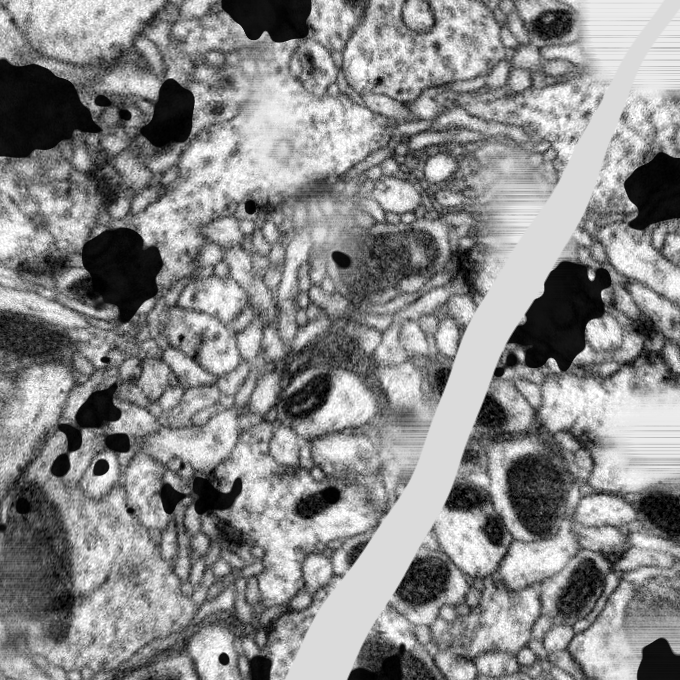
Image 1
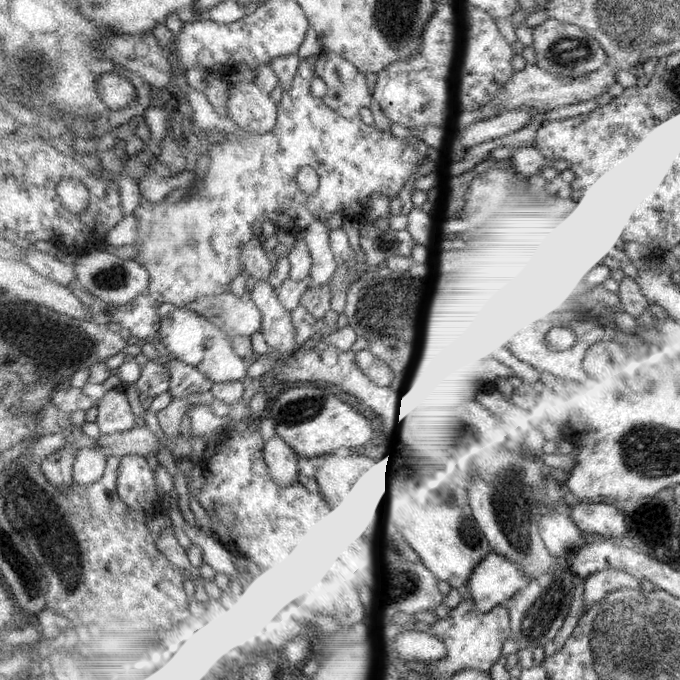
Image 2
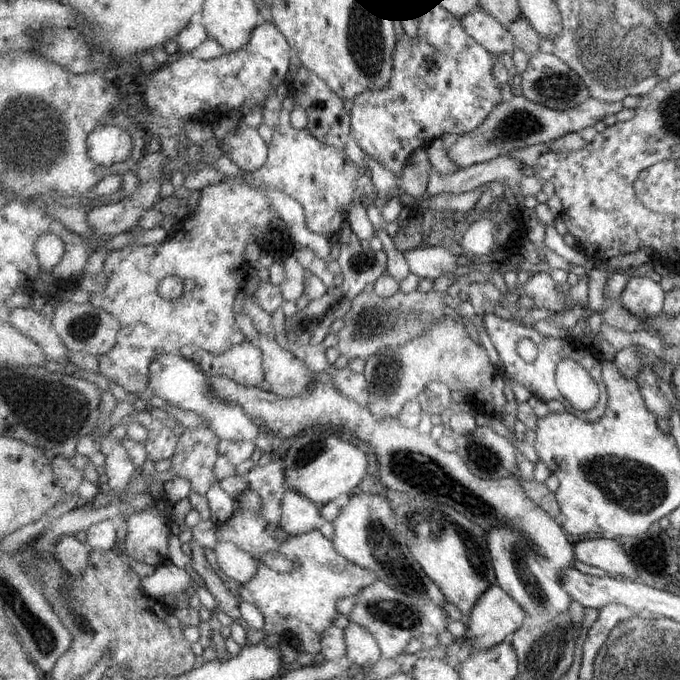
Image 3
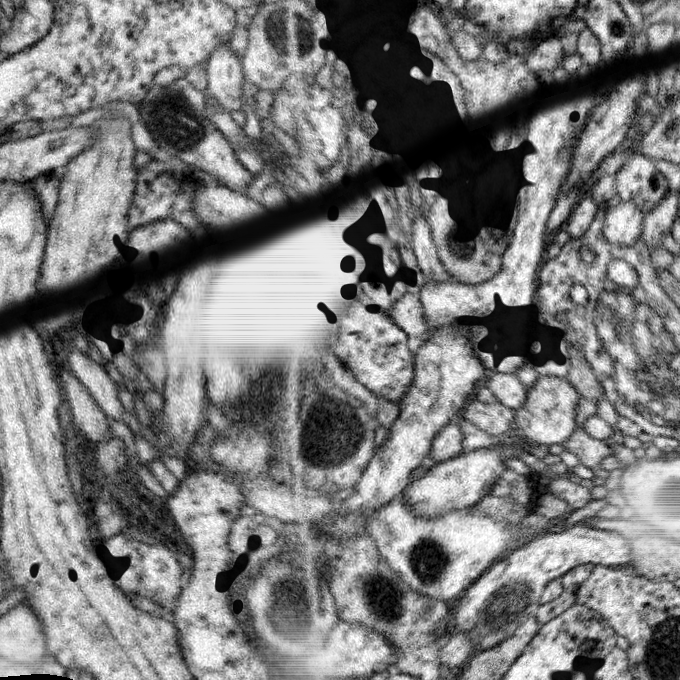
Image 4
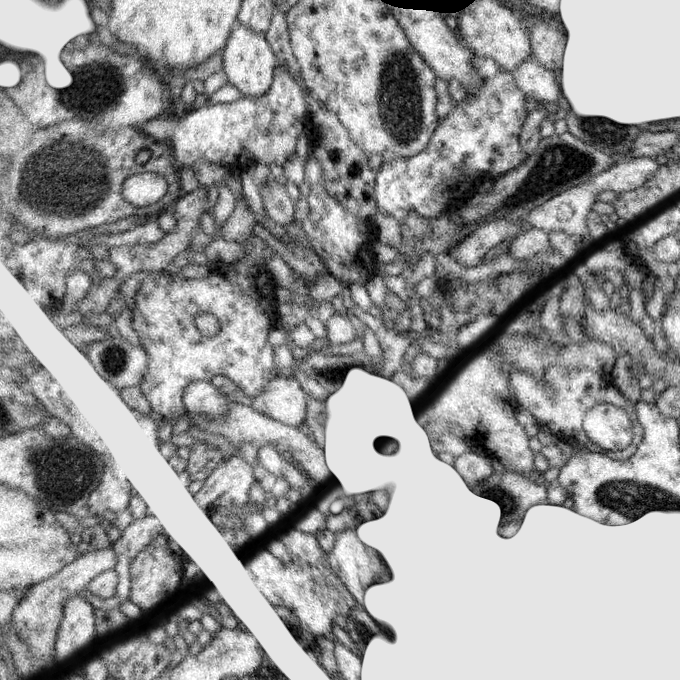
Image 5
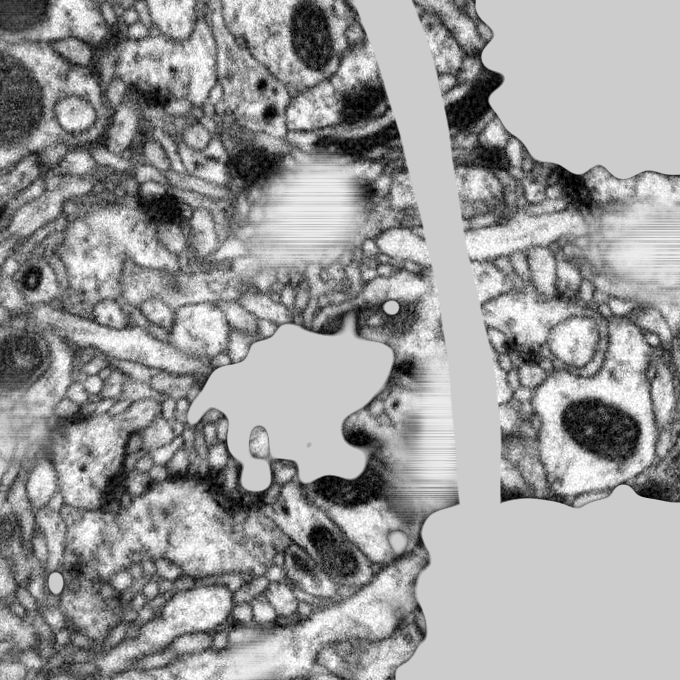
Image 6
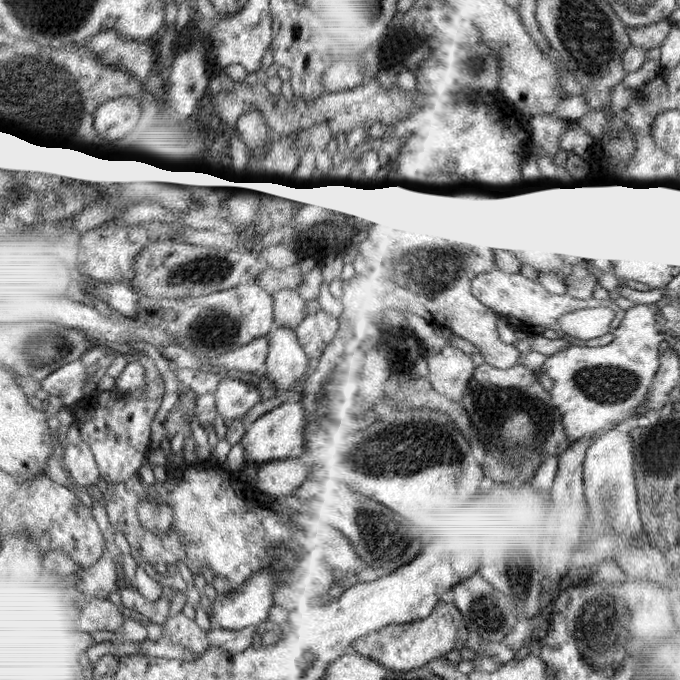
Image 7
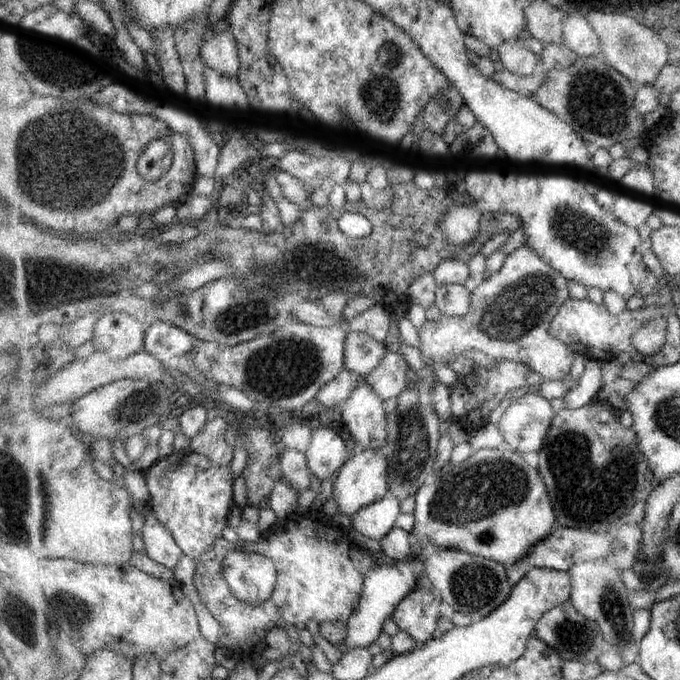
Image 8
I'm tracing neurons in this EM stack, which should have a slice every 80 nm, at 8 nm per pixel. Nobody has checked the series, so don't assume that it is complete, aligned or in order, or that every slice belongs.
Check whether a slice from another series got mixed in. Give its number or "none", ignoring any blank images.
4

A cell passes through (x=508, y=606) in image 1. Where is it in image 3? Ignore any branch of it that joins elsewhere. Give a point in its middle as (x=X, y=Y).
(x=486, y=675)

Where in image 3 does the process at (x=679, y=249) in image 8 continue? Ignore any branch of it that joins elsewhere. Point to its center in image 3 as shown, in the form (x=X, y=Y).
(x=642, y=297)

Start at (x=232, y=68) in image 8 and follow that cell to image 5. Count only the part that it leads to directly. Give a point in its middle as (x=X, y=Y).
(x=257, y=10)

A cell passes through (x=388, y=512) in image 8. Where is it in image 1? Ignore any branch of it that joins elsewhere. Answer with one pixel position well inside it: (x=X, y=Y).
(x=286, y=445)

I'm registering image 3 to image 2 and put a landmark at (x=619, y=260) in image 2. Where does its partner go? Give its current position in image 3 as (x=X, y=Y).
(x=571, y=261)

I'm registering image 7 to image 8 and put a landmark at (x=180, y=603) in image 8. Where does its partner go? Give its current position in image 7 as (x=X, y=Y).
(x=92, y=525)

